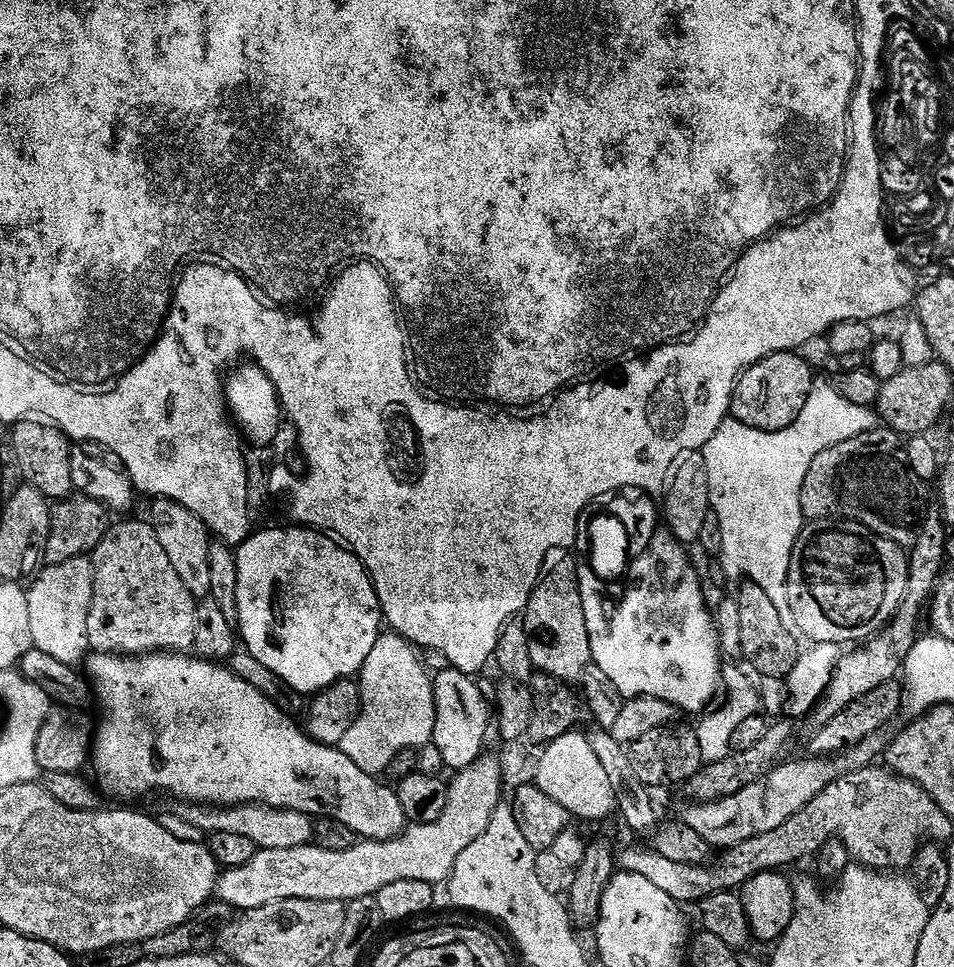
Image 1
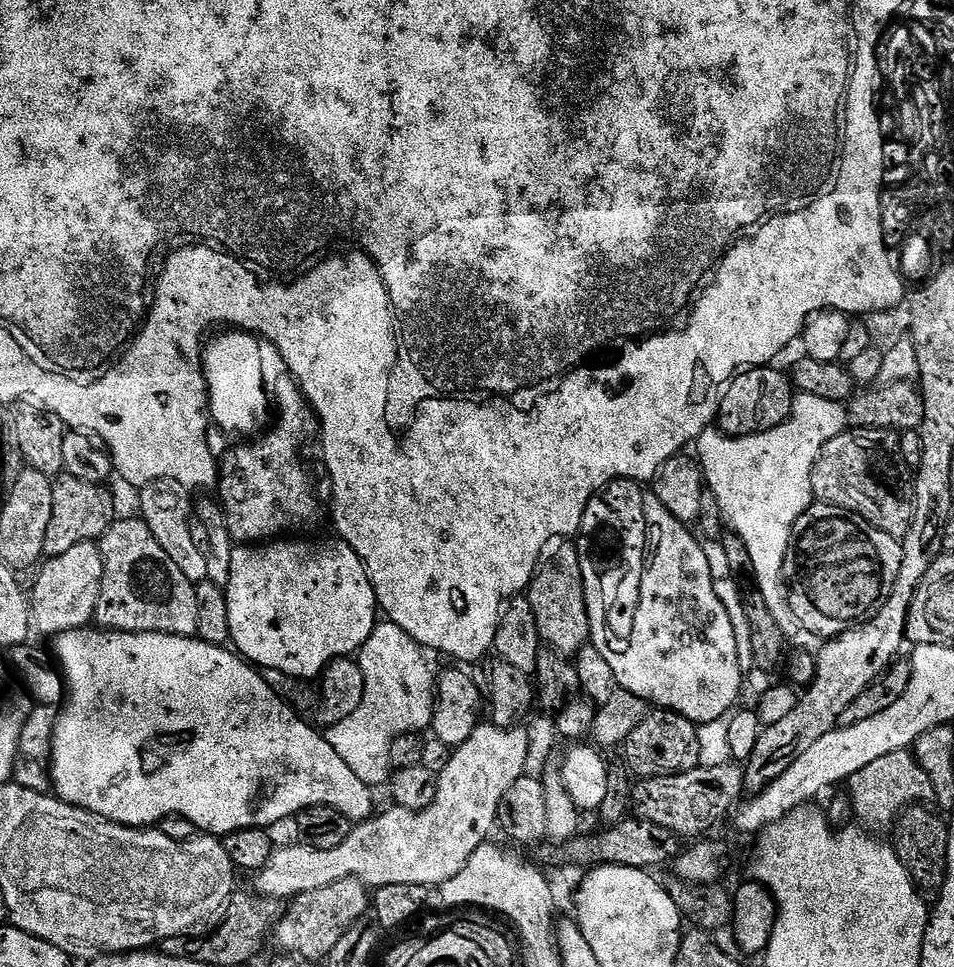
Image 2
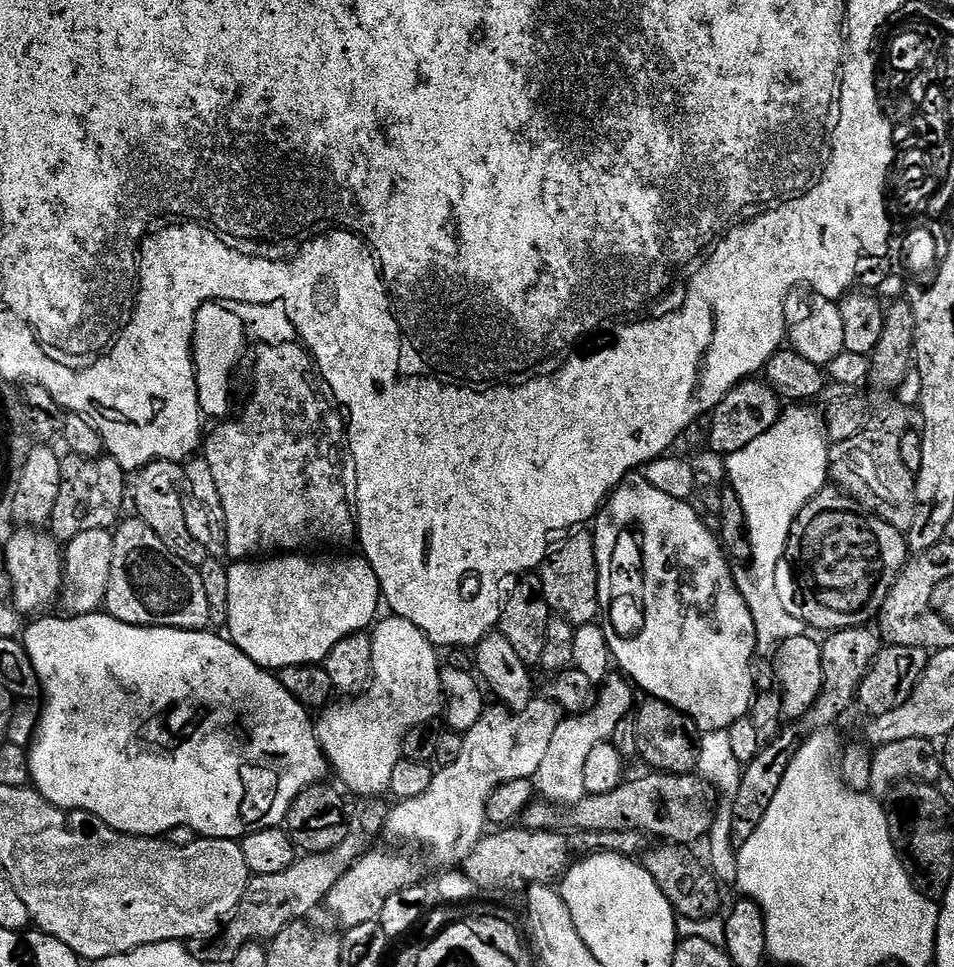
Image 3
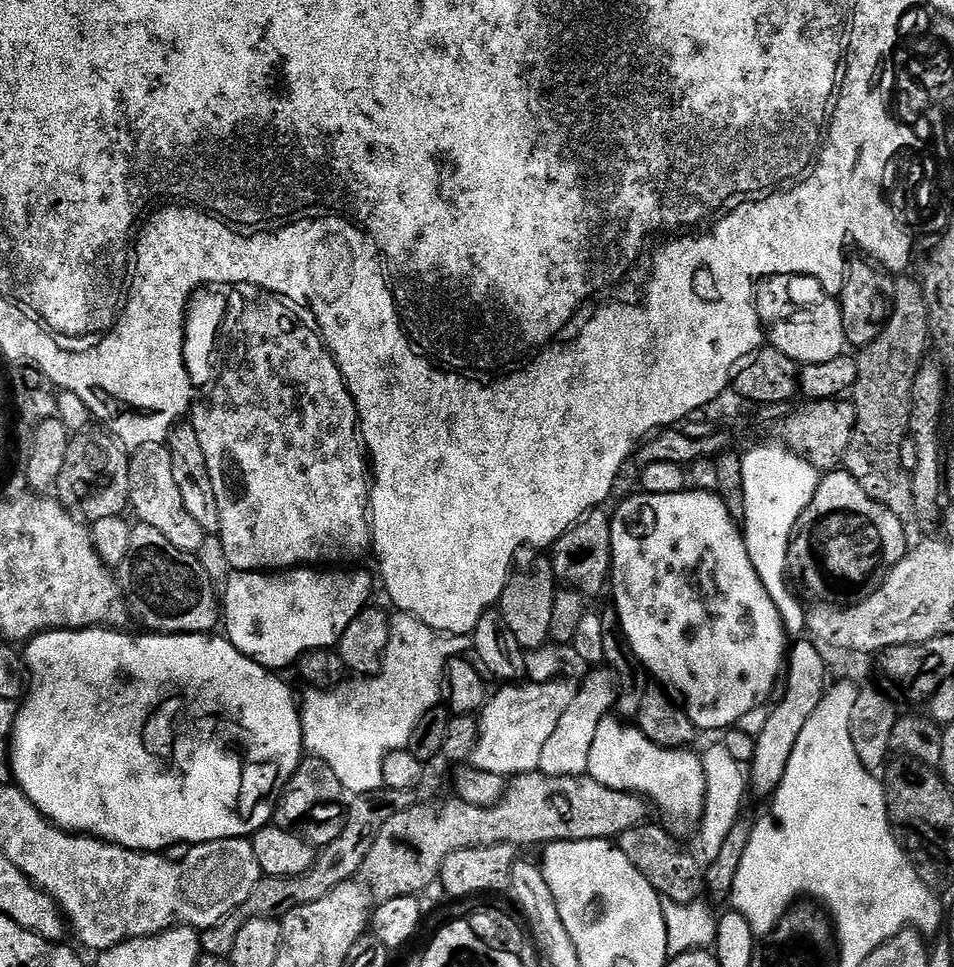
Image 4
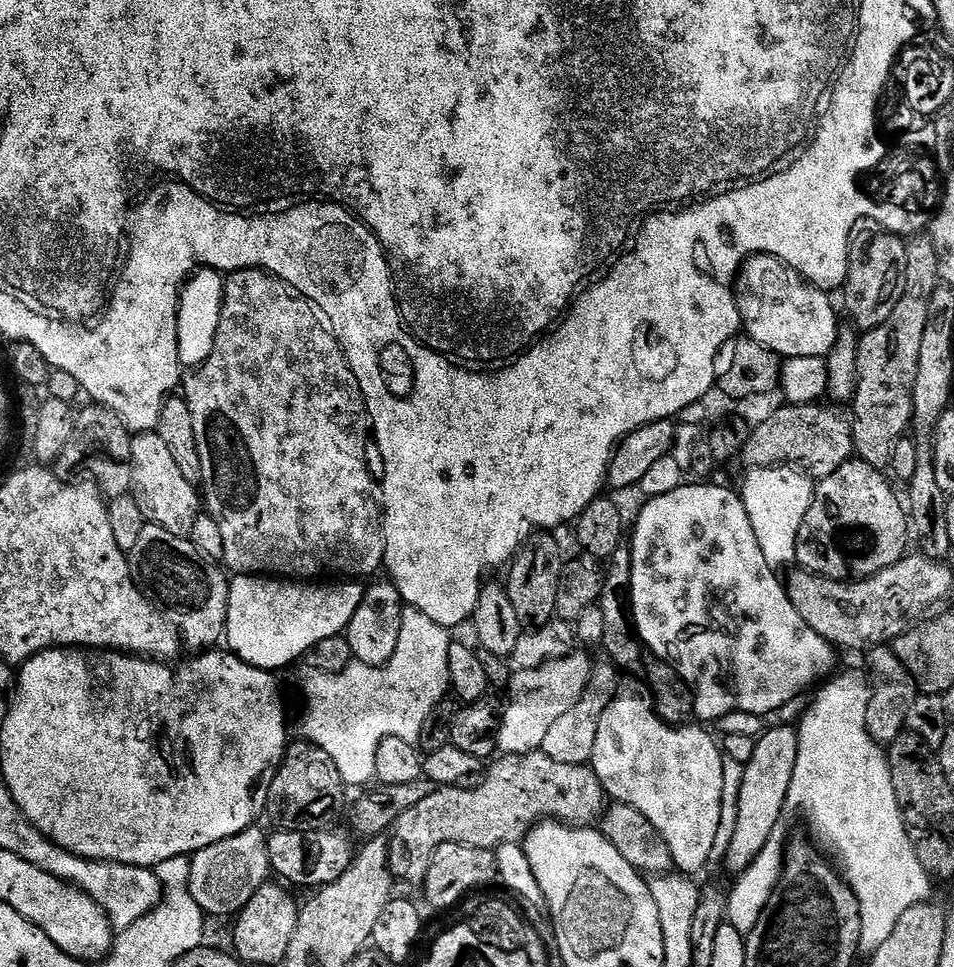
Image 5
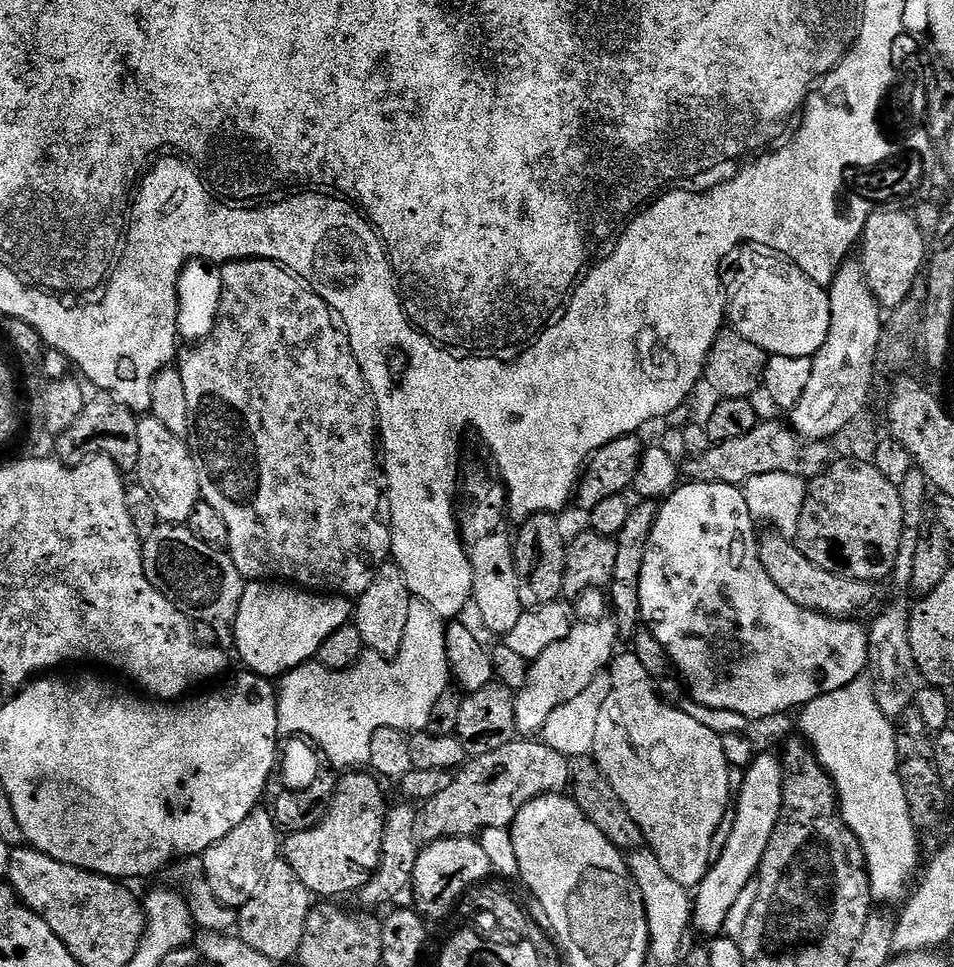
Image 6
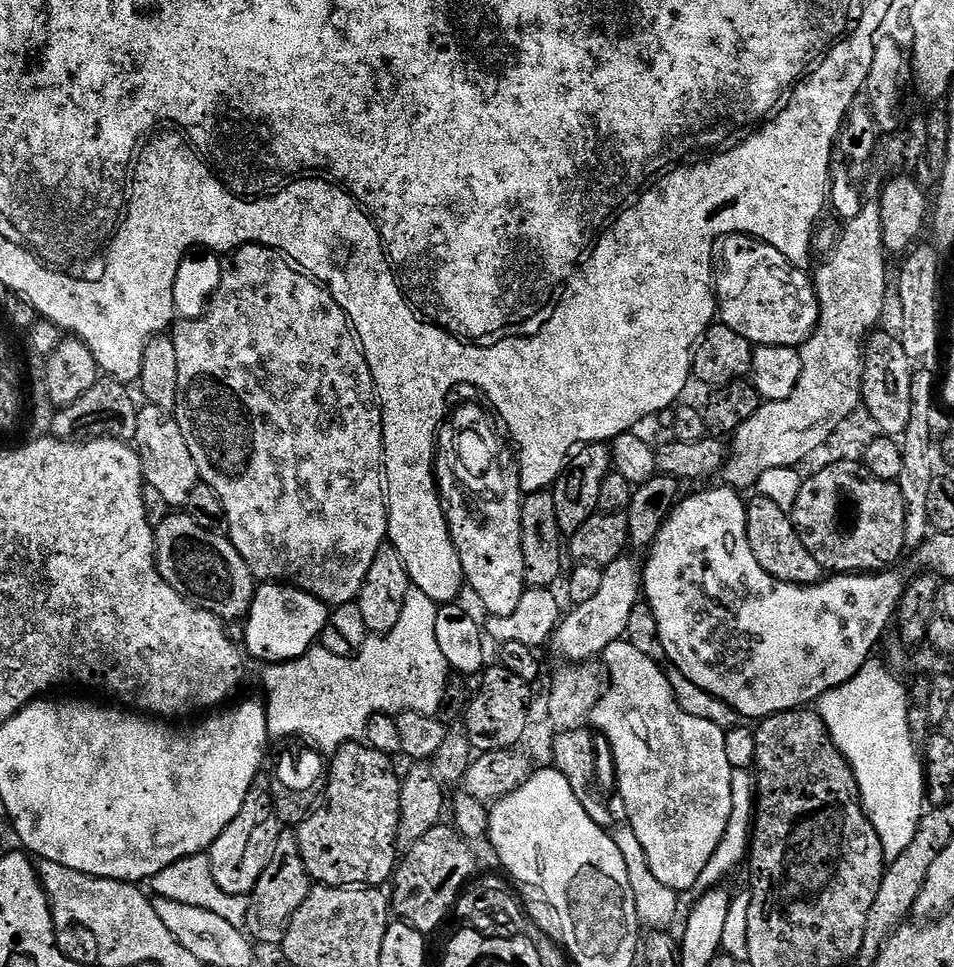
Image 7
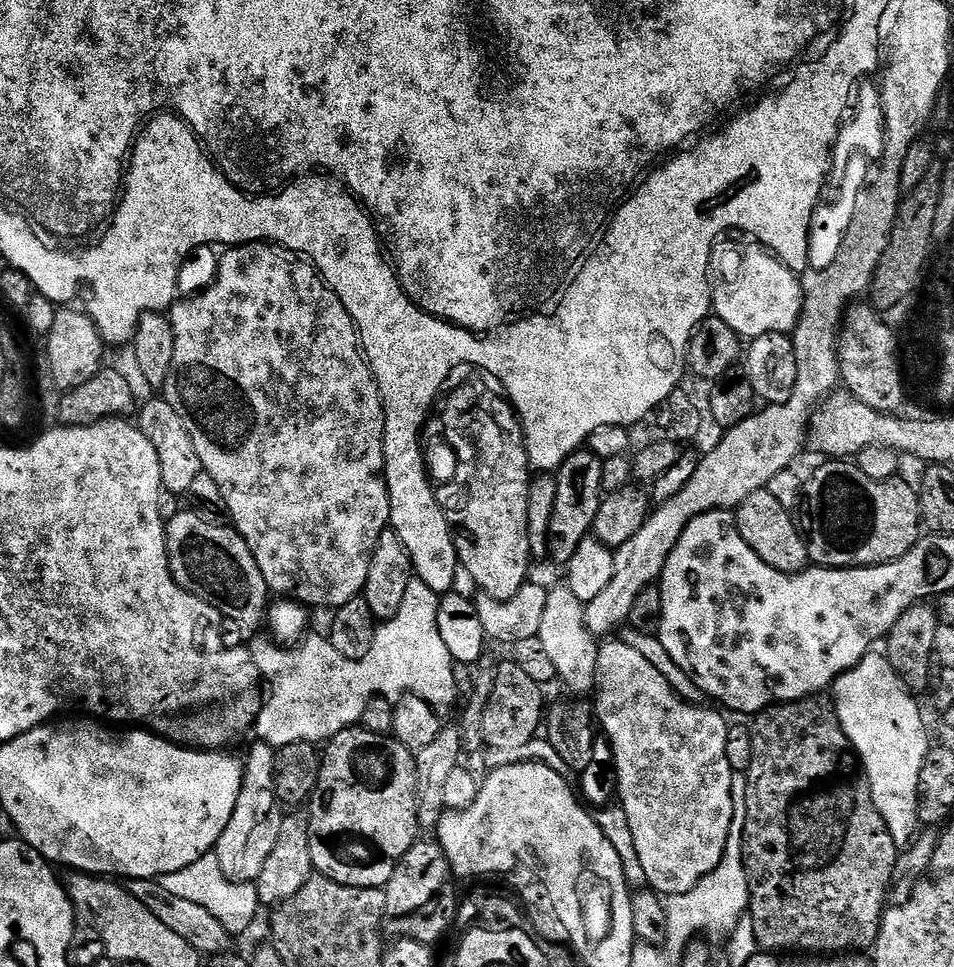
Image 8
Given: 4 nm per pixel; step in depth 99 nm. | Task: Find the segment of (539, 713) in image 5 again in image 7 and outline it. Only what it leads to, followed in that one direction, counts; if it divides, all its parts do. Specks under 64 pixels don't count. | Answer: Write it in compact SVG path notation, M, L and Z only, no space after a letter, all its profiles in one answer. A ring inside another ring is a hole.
M625 554L620 559L610 562L602 574L602 587L590 602L575 605L572 613L561 619L556 629L554 645L568 662L592 662L603 657L606 646L625 639L626 622L630 622L630 610L642 600L642 568Z

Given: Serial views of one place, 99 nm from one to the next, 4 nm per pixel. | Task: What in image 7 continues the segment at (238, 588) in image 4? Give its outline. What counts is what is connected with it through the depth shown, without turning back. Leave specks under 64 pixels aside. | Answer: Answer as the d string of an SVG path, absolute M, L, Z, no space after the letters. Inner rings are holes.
M264 582L257 587L252 605L243 621L247 655L261 660L261 665L284 664L304 656L323 637L328 624L329 605L290 584Z

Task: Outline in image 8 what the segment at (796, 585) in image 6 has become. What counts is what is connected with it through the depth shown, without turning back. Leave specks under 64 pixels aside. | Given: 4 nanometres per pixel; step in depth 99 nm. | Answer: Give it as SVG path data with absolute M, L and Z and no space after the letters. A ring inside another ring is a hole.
M759 488L750 498L746 498L734 509L736 529L742 534L746 546L774 570L783 572L803 572L809 567L808 548L804 545L803 535L794 519L793 513L774 498L767 488Z

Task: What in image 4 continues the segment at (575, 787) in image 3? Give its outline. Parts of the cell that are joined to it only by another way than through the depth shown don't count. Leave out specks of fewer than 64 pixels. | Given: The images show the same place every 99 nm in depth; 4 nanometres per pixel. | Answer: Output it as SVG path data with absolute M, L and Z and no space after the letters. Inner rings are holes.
M596 666L589 671L585 680L579 681L566 714L558 722L554 734L542 749L542 762L539 771L548 776L582 776L588 771L590 750L594 746L594 734L598 726L617 707L618 679L608 666Z

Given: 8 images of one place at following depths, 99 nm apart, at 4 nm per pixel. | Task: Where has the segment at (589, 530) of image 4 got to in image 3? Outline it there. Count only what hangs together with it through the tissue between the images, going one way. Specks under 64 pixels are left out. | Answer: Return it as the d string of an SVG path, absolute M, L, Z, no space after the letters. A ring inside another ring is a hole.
M576 530L557 539L552 551L548 552L543 563L540 564L538 575L542 582L542 594L559 619L570 622L573 626L597 623L602 591L591 531Z

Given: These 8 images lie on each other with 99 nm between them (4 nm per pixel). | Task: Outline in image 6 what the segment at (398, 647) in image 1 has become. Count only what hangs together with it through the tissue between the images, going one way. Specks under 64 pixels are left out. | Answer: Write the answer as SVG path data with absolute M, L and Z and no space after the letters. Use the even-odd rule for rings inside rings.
M413 599L400 652L391 659L376 658L373 664L360 662L340 672L330 670L319 662L309 662L284 673L279 677L276 697L280 736L307 738L333 769L356 770L368 763L370 738L374 738L374 730L396 728L405 734L415 734L427 729L434 702L438 702L438 698L442 698L450 686L445 627L442 617L430 606L426 606L426 602Z

